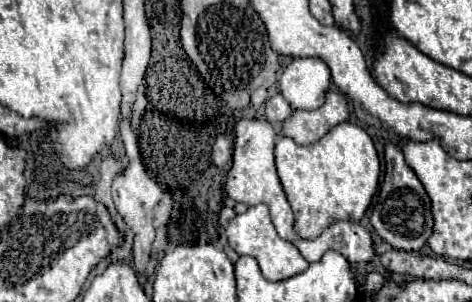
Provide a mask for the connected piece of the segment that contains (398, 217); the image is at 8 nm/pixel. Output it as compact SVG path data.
M387 142L385 144L385 180L379 188L377 204L371 214L371 224L375 232L393 248L397 250L421 250L433 232L433 218L431 218L431 200L417 178L417 174L407 166L403 150Z

